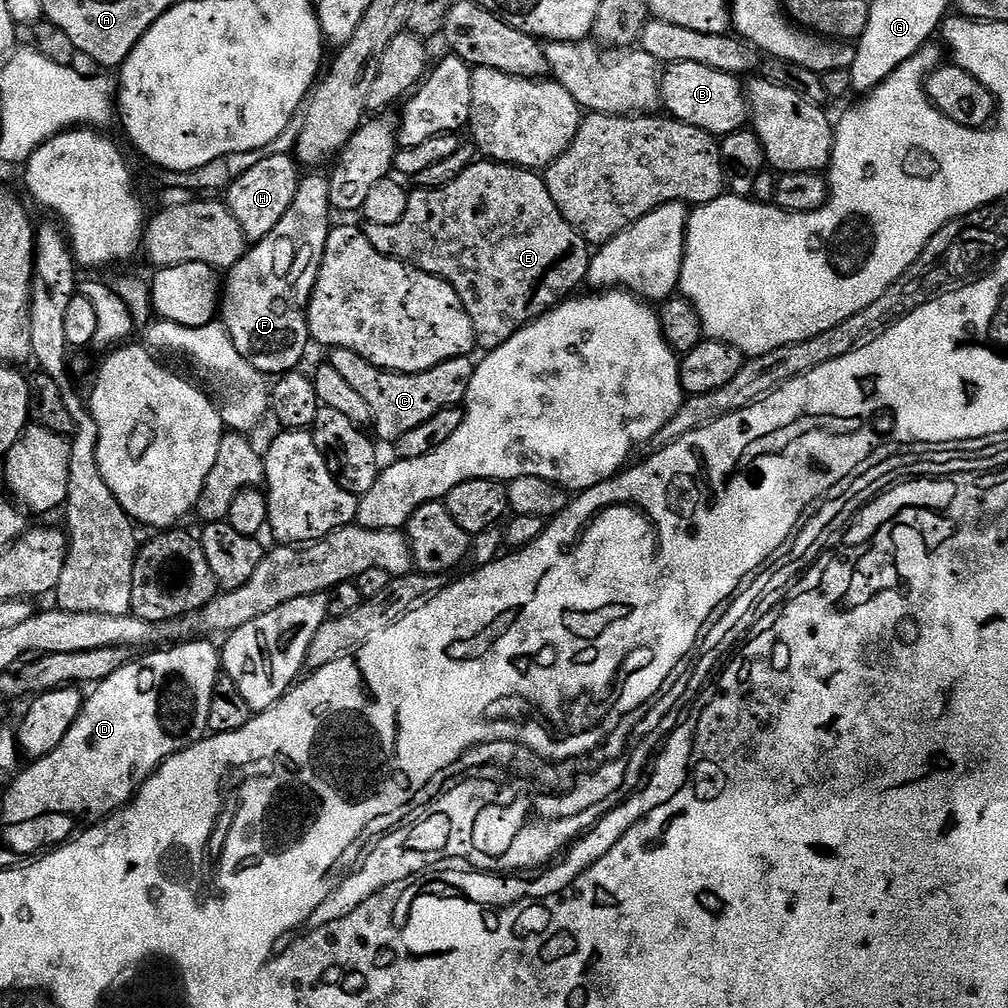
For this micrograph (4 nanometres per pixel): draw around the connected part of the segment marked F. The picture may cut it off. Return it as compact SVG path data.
M305 175L298 186L298 194L294 194L290 210L282 214L282 222L278 222L270 234L259 237L244 253L243 258L234 267L227 269L228 281L225 279L222 284L219 315L238 354L242 354L242 358L263 372L265 377L279 378L285 372L294 372L301 367L300 359L310 345L308 303L318 282L318 270L322 266L328 234L334 224L332 216L334 217L334 209L330 202L328 176Z

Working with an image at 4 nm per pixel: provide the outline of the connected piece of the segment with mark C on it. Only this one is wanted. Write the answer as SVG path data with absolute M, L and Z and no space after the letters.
M345 348L331 349L330 362L334 370L338 370L338 374L342 374L349 386L354 386L354 390L358 390L358 394L362 394L362 399L370 405L371 427L376 428L375 435L381 441L389 442L400 440L402 434L410 434L414 426L422 426L422 422L426 422L426 418L434 418L438 410L463 405L470 390L470 378L474 378L476 369L472 356L459 356L418 374L387 372L362 358L362 354Z

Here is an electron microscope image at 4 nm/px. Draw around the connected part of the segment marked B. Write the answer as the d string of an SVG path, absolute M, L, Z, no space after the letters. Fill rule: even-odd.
M698 62L667 65L660 78L660 99L663 111L671 119L698 126L717 138L741 131L750 120L746 88L741 77L710 66L698 66Z

